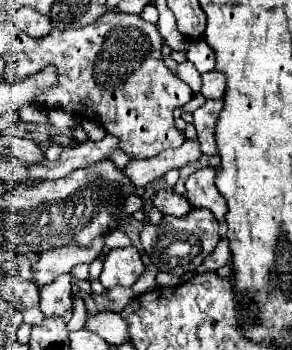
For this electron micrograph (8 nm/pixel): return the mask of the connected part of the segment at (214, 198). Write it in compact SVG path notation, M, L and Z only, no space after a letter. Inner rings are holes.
M205 166L193 172L185 182L185 198L193 208L209 208L219 222L223 222L227 206L221 192L215 188L215 168Z

